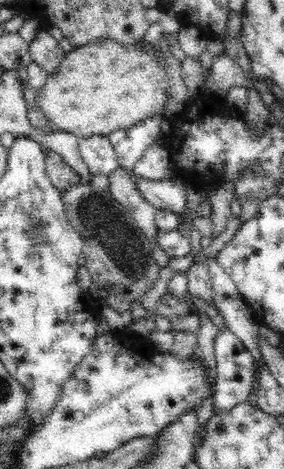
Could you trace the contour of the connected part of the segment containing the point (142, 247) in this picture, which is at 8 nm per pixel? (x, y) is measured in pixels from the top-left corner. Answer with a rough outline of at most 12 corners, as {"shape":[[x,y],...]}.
{"shape":[[49,150],[46,173],[85,267],[127,318],[161,267],[154,239],[109,191]]}

